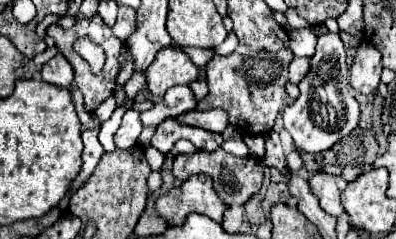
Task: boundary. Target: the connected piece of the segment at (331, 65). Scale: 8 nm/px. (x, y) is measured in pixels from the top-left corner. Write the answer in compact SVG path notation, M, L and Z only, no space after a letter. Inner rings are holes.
M321 33L317 39L317 51L311 57L311 71L299 83L299 99L283 113L285 129L291 133L295 147L307 153L321 153L333 147L339 139L349 135L359 121L359 103L349 85L349 67L345 63L347 53L339 33ZM325 107L325 115L321 109Z

